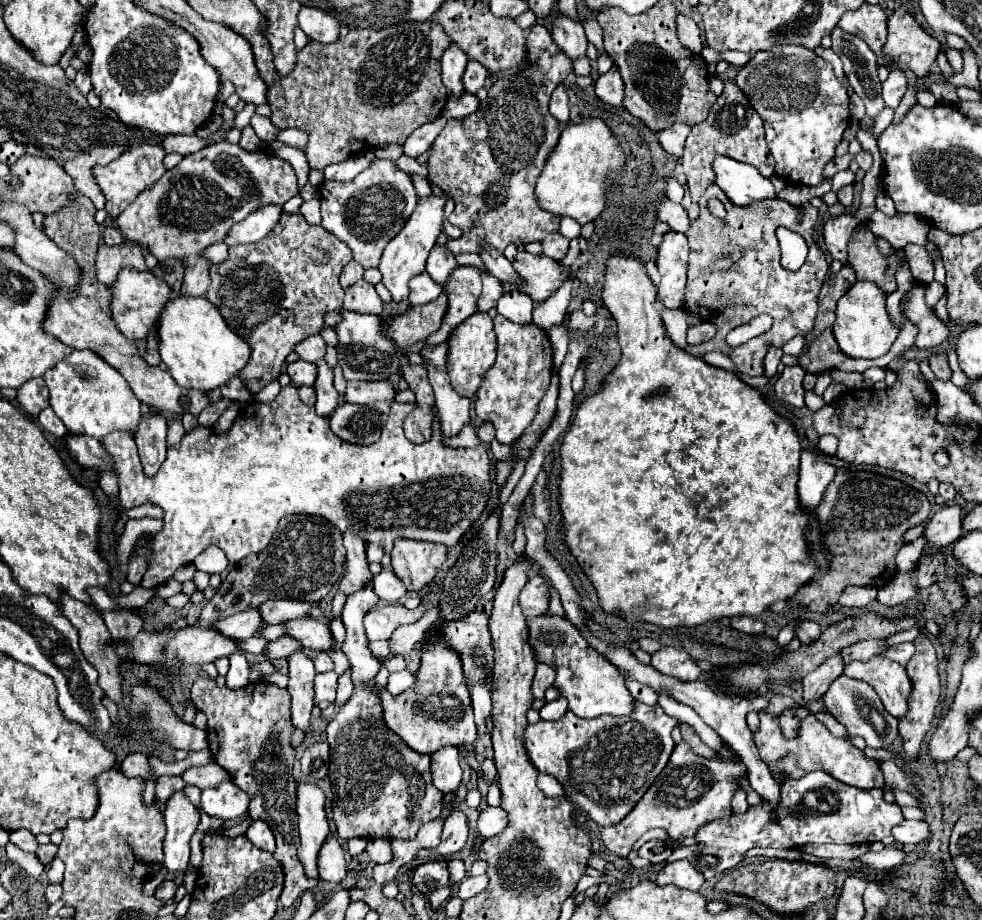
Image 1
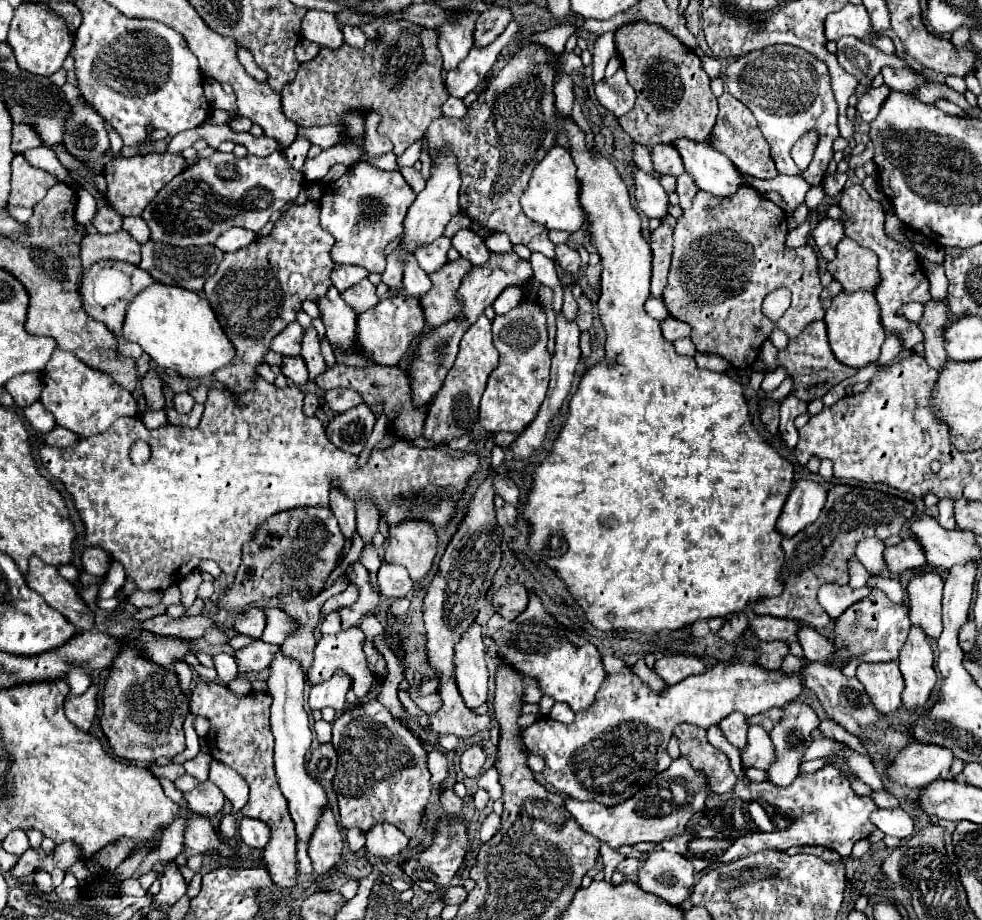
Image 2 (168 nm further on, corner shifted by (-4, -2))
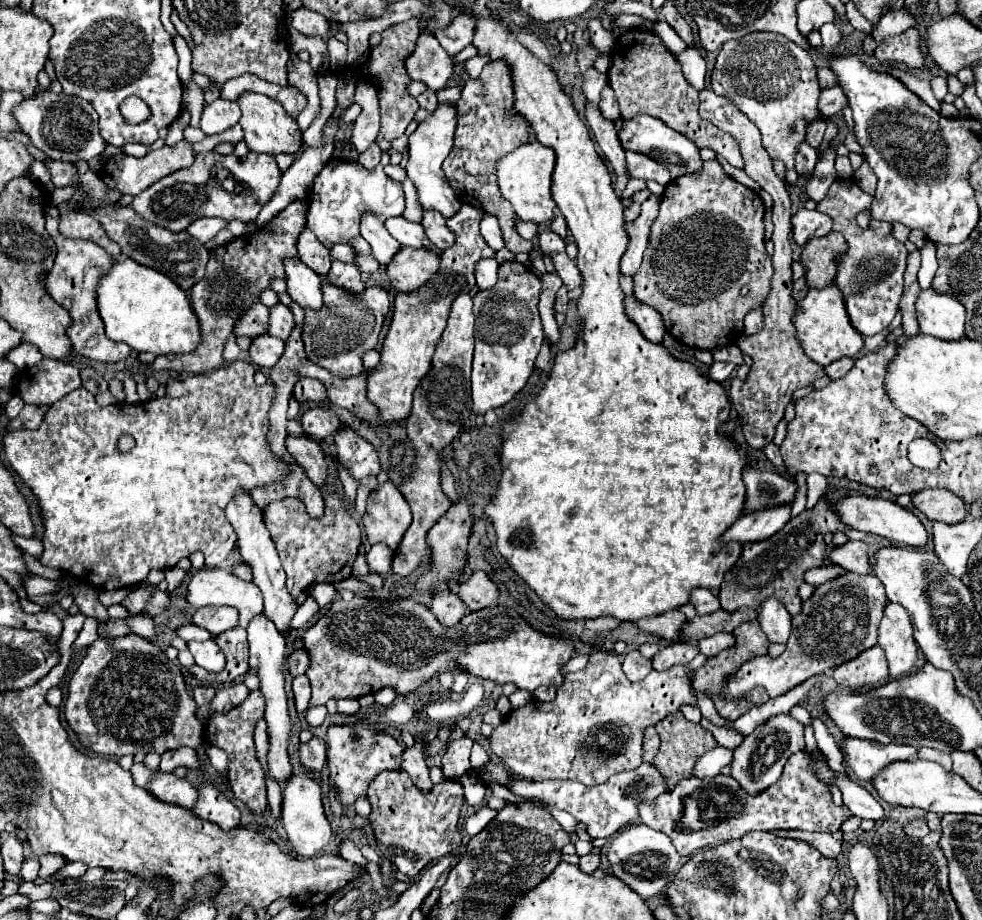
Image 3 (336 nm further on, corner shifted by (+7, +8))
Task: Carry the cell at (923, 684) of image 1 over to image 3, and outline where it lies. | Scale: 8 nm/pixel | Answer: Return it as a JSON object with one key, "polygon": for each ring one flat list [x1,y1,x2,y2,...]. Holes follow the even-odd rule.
{"polygon":[[893,602,885,604,883,620,877,628,877,642,887,654,891,678,901,678,913,670,917,662,917,644,913,638,909,614,903,606]]}

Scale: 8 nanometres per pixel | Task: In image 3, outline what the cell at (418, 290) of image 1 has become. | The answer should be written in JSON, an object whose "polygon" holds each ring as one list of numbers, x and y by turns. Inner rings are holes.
{"polygon":[[361,214,361,236,369,242,371,250,373,250,373,258,379,264,389,264,393,260,393,256,399,250,399,242,385,230,383,222,379,218,375,218,375,214]]}

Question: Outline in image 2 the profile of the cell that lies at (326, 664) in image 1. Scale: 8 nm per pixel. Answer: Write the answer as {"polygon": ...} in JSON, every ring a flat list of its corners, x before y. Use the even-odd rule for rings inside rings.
{"polygon":[[360,626,344,630,336,636,322,636,314,650,314,664,308,672,310,684,328,680,338,668,349,670,355,682,355,694,363,697,374,684,374,676,368,669,363,651,364,632]]}

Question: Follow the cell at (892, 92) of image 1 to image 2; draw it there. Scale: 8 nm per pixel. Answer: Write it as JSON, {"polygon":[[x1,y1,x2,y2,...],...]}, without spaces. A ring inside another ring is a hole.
{"polygon":[[882,84,882,86,878,86,878,88,870,88,870,90,858,100,858,104,856,104,858,116,860,116,862,120,866,120,866,122,872,122,872,120,878,116,878,112,880,112,884,100,888,98,888,92,892,92,892,90,890,90,886,84]]}

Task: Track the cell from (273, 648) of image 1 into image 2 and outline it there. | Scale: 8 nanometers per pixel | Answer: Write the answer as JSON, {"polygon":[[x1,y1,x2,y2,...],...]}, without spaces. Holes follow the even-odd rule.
{"polygon":[[256,640,250,646,238,650,236,660,238,660,240,674,260,672,260,670,268,668,268,664,272,660,272,652,276,652,276,648,278,648,276,644,264,644,264,642]]}

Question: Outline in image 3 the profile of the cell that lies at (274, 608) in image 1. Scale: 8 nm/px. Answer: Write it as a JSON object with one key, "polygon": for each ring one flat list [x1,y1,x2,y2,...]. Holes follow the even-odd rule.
{"polygon":[[205,606,191,616,191,624,205,628,213,636,237,626,239,614,229,606]]}

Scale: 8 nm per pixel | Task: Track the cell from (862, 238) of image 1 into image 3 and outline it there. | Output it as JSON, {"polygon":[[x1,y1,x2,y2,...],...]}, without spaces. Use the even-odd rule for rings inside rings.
{"polygon":[[831,232,823,238,811,238,803,246,799,262,805,268,805,280,809,288,825,288,833,284,835,276,835,256,845,250,845,240,841,234]]}

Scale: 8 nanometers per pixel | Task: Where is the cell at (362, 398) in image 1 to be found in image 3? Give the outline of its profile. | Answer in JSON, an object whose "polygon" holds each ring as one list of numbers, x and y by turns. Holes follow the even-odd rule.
{"polygon":[[305,378,305,380,299,380,295,386,293,386,293,394,291,394,297,402,323,402,327,400,327,392,323,388,323,384,319,380,313,380,313,378]]}

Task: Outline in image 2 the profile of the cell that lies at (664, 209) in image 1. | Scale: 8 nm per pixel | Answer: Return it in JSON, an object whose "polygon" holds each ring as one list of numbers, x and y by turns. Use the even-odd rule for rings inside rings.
{"polygon":[[642,170,634,172,634,180,636,180,638,208,648,218,662,220,664,216,668,216,670,200,668,200,668,192,662,188,662,184,656,178,652,178,646,172,642,172]]}

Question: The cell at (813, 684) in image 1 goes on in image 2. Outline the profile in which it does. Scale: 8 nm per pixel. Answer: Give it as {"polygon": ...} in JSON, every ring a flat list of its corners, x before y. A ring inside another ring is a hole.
{"polygon":[[790,702,782,720,772,728,770,738,776,748,776,762,768,770,768,778,778,786,788,786,798,776,804,750,812,744,810,732,818,728,820,718,806,702]]}

